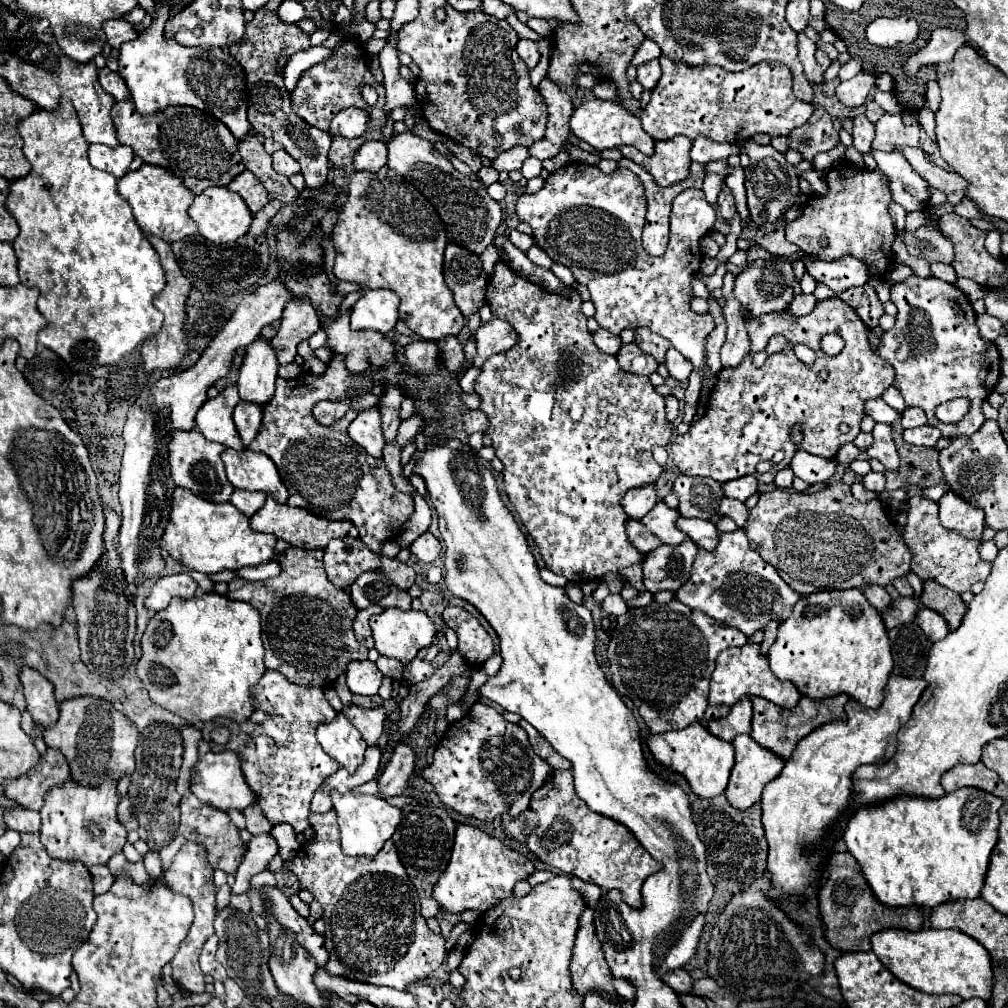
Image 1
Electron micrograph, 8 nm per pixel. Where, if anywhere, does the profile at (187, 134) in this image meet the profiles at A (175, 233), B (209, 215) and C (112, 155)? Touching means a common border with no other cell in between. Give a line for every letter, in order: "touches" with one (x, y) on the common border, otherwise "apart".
A: touches (173, 173)
B: touches (210, 187)
C: touches (129, 147)

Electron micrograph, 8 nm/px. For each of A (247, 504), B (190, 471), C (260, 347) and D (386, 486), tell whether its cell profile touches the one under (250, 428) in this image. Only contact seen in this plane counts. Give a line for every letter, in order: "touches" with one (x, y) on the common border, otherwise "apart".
A: apart
B: apart
C: touches (252, 403)
D: touches (259, 428)

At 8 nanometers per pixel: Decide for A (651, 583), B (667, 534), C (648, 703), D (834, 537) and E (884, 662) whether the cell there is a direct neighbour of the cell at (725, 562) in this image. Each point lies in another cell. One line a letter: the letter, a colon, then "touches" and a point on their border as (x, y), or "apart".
A: touches (690, 570)
B: apart
C: touches (712, 617)
D: touches (769, 563)
E: touches (791, 610)

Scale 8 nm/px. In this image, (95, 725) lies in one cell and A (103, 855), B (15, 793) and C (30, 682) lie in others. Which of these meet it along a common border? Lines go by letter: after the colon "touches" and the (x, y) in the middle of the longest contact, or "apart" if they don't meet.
A: touches (92, 786)
B: touches (63, 755)
C: touches (57, 718)

